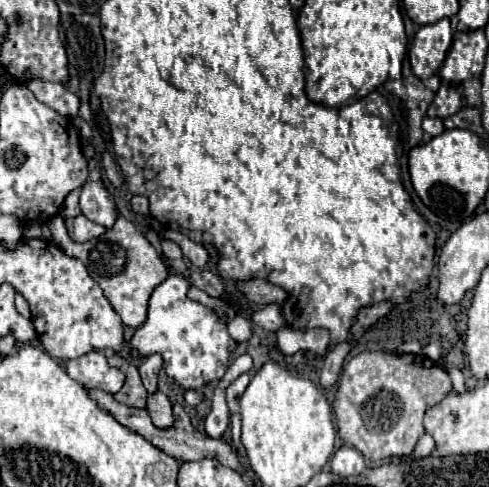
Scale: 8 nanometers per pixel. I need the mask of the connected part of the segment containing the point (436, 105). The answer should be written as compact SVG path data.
M441 85L435 99L433 99L433 103L429 105L427 115L447 119L447 117L455 115L459 109L461 109L461 91L457 87Z

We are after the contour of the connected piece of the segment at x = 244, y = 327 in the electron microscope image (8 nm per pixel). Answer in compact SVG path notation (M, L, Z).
M237 315L229 321L229 333L233 333L233 339L245 339L249 341L251 335L253 335L253 325L251 325L251 319L243 317L243 315Z

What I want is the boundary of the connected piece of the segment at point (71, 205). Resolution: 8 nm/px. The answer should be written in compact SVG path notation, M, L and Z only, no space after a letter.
M75 189L71 195L67 195L67 199L63 203L63 209L59 213L63 219L73 219L73 217L77 217L81 213L79 211L79 191L81 189Z

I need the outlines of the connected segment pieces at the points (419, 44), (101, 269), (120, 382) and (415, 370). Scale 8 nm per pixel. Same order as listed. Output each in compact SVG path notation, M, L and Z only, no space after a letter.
M441 19L433 25L423 25L408 49L408 56L413 73L419 79L431 77L441 67L447 49L453 41L453 29L449 19Z
M59 215L51 217L47 225L51 229L53 241L63 251L85 263L89 275L99 283L99 287L103 289L111 307L123 319L123 325L127 325L127 327L143 325L143 321L147 319L147 303L149 303L153 289L169 277L167 263L157 253L157 249L147 241L145 234L121 215L117 219L117 223L105 235L101 235L99 239L91 239L87 243L75 243L67 235L65 223L59 219Z
M89 351L77 359L65 359L63 369L81 385L101 389L111 395L121 391L125 385L125 375L117 367L109 365L103 351Z
M363 351L345 363L339 377L333 411L339 437L369 461L393 455L407 457L425 435L423 417L451 393L447 371L425 355L397 355L389 351Z

